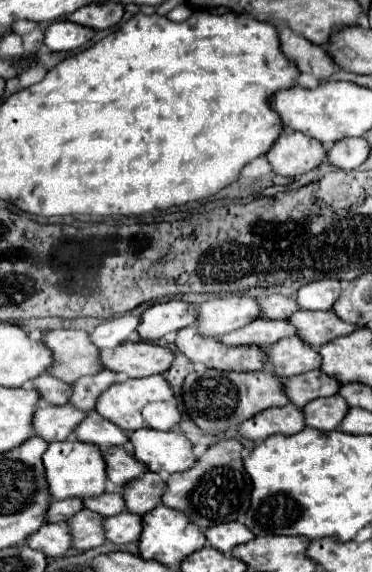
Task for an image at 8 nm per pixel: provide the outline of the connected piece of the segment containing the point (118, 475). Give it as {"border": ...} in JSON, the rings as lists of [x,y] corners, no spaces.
{"border":[[[108,447],[102,451],[102,457],[106,461],[106,477],[116,485],[122,487],[130,479],[138,477],[146,469],[142,463],[138,463],[130,453],[126,453],[122,447]]]}

